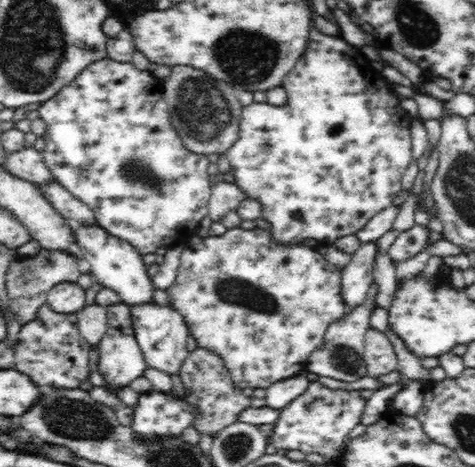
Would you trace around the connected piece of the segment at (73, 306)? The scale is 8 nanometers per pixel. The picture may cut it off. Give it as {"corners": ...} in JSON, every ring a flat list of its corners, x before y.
{"corners":[[60,282,47,292,47,305,62,314,74,314,85,307,85,290,76,282]]}

